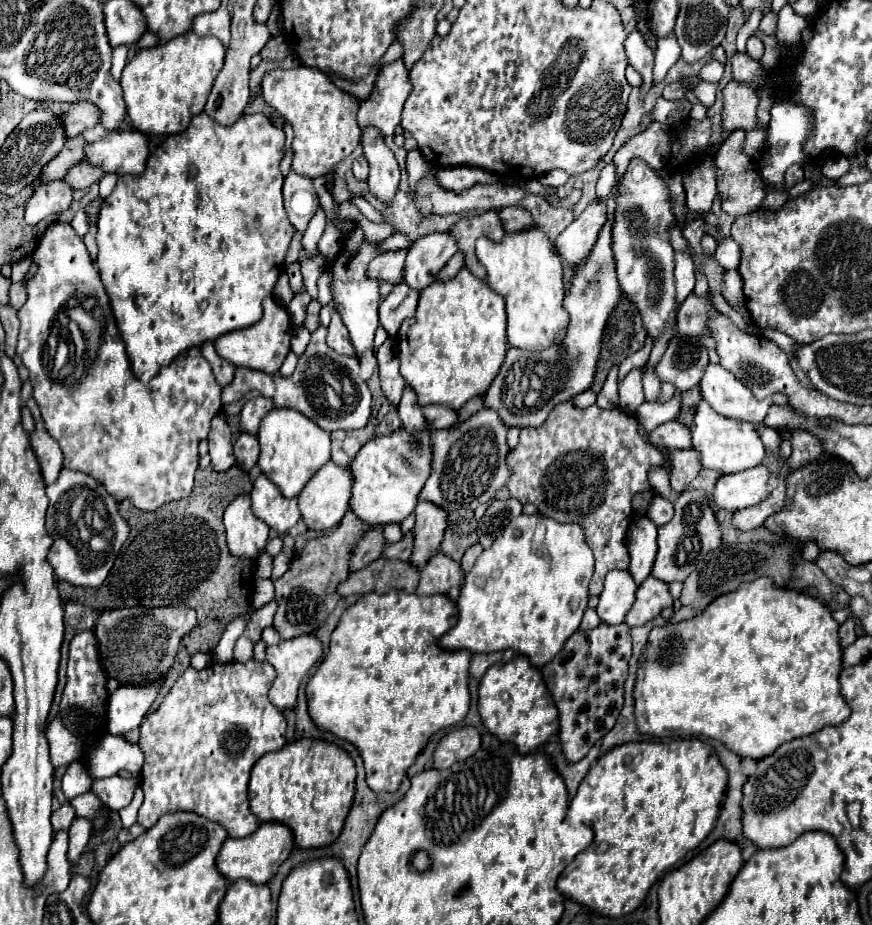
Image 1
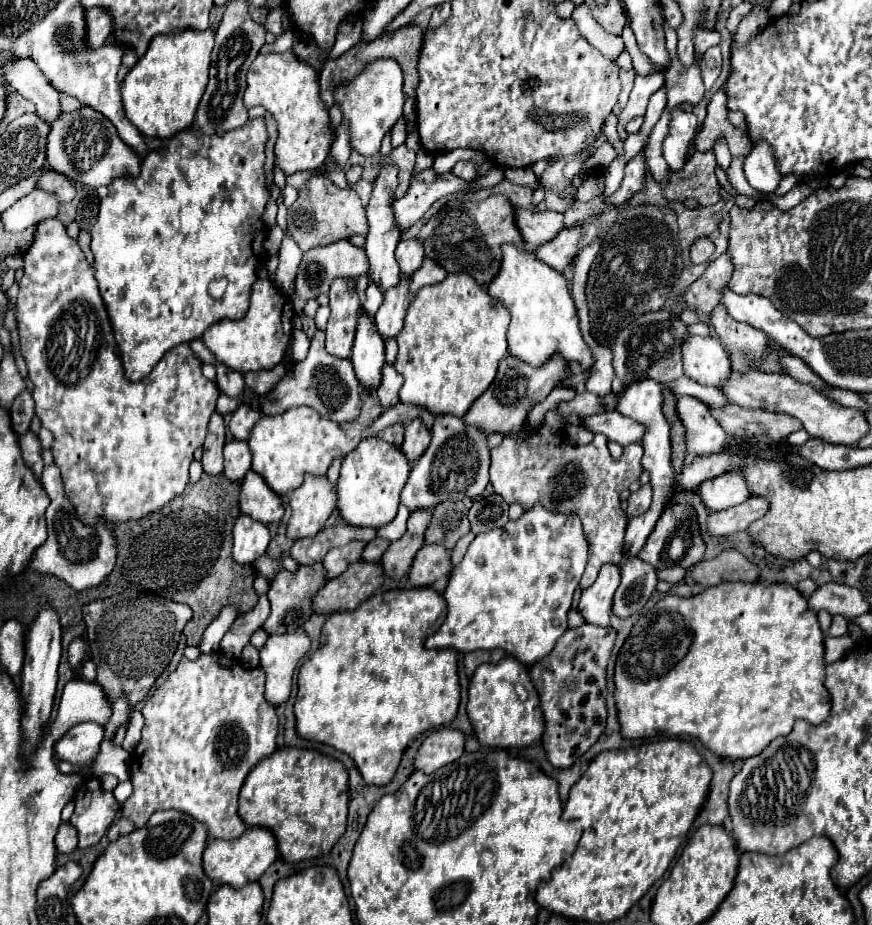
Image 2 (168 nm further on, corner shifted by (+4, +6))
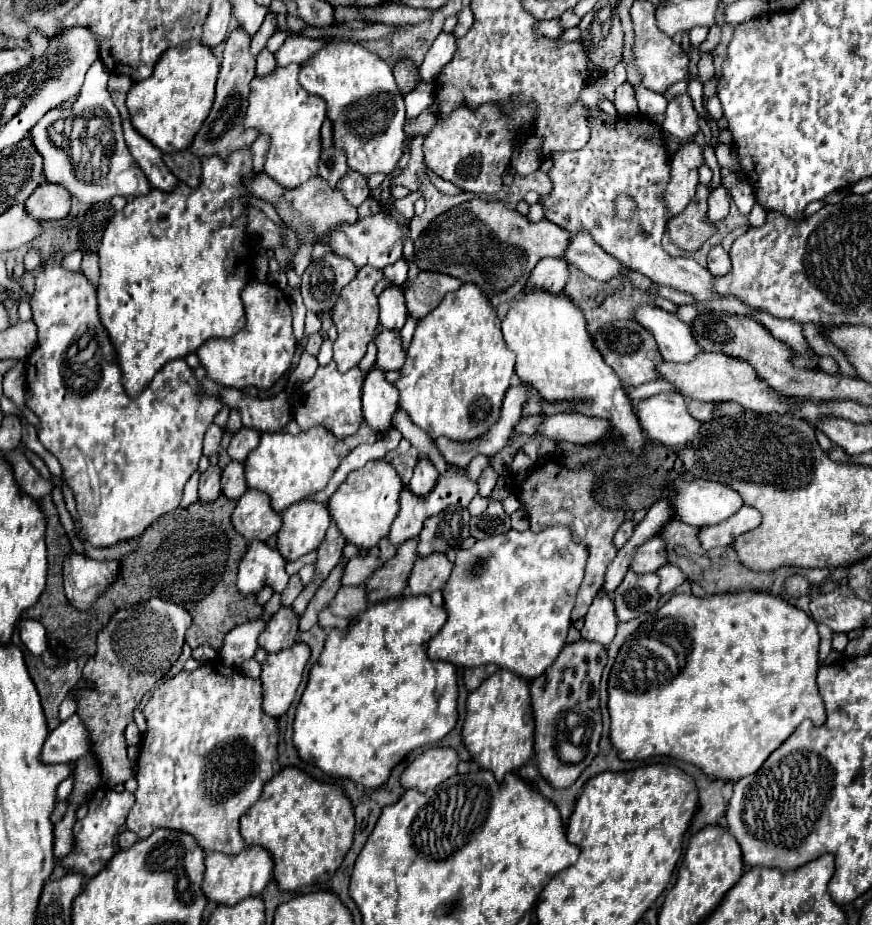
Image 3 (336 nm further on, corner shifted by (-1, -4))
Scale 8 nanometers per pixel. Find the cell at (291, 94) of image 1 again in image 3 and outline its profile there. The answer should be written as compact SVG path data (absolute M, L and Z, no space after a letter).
M299 65L277 67L267 77L255 77L251 81L249 107L243 119L245 129L257 129L271 139L265 157L265 173L281 187L299 187L307 179L317 175L317 163L321 155L319 129L327 117L325 103L319 97L309 95L297 81Z

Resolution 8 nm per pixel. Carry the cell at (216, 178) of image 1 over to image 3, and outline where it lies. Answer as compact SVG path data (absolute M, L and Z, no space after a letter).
M241 149L235 151L233 155L229 155L229 159L217 159L217 157L205 157L203 161L203 173L201 173L201 185L193 191L189 191L187 197L187 185L181 183L177 189L173 189L171 193L159 191L159 189L151 189L147 195L143 197L133 197L127 201L123 211L115 212L115 217L109 219L107 225L100 225L100 204L93 205L86 213L85 220L82 225L91 223L95 228L95 232L103 232L101 243L97 254L99 256L99 267L101 267L101 279L97 285L97 301L99 301L99 319L103 323L103 327L109 333L109 339L117 351L117 359L119 359L119 367L123 371L123 387L127 391L129 397L139 397L147 385L153 381L155 373L169 361L173 359L185 359L189 353L195 353L199 349L199 345L203 345L207 339L217 339L217 337L233 337L237 331L241 331L241 327L245 325L245 309L241 303L241 289L245 287L245 283L251 281L251 247L247 243L247 219L245 219L245 193L247 189L243 187L243 175L253 175L251 169L251 151Z

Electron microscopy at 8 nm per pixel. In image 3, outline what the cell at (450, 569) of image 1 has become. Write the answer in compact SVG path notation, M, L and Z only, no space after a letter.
M433 553L417 559L407 583L411 595L431 595L437 589L443 589L451 575L451 567L453 563L445 553Z

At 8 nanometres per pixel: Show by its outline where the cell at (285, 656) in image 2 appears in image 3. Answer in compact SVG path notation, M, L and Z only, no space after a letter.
M295 643L289 649L267 655L261 665L263 685L263 711L271 717L287 713L295 691L301 683L303 669L309 661L309 645Z

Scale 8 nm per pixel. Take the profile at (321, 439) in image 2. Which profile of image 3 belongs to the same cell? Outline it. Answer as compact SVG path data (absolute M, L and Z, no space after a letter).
M313 427L301 435L291 433L265 433L259 445L245 459L245 481L249 489L257 489L269 495L273 511L281 513L285 507L307 499L327 487L333 471L339 465L335 455L337 439L323 427Z

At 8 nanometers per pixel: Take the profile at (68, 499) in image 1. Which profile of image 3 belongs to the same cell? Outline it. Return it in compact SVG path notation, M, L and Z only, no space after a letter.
M71 553L63 565L65 595L79 611L89 609L119 573L119 561L93 561L85 555Z

